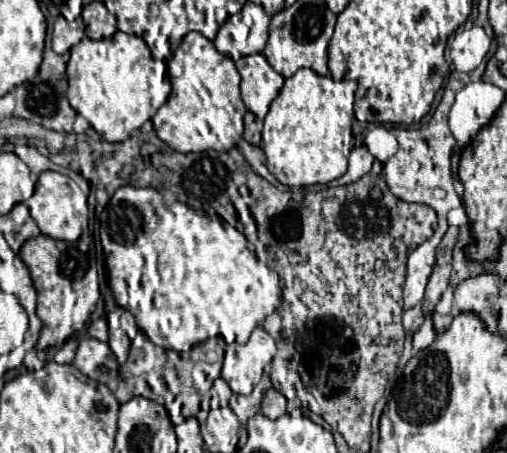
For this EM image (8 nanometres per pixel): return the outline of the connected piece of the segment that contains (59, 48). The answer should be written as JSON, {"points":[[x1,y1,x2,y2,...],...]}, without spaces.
{"points":[[58,16,53,26,52,49,56,54,64,54,74,44,78,44,82,40,82,36,84,36,82,30,72,30,68,26,68,22,64,20,64,16]]}

